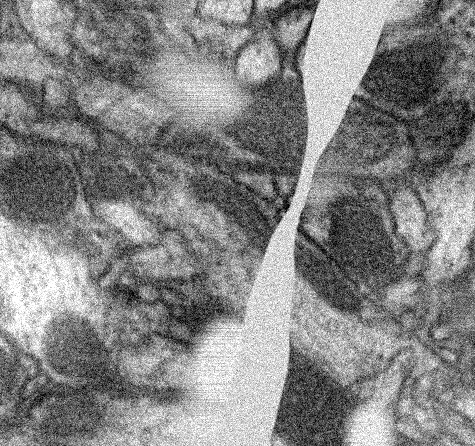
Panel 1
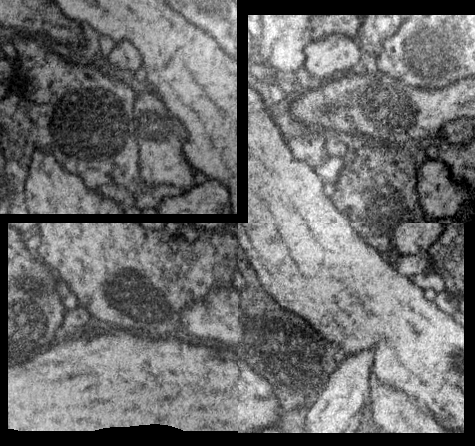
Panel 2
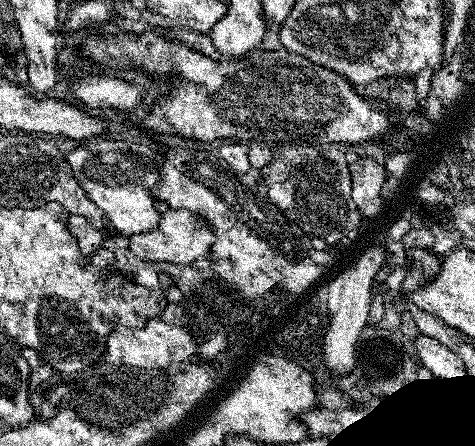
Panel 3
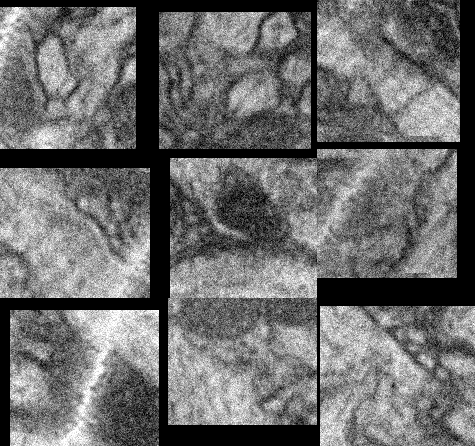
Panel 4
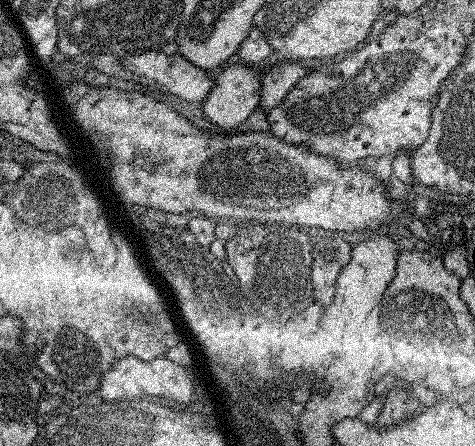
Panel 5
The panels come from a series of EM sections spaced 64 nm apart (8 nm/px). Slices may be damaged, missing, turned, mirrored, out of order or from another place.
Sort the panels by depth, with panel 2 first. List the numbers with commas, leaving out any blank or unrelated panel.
2, 4, 1, 3, 5

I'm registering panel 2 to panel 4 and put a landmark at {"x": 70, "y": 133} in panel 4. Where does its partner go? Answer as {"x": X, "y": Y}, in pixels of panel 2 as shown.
{"x": 430, "y": 230}

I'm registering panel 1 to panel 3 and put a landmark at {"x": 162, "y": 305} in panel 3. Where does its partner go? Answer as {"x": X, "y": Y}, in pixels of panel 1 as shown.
{"x": 163, "y": 318}

